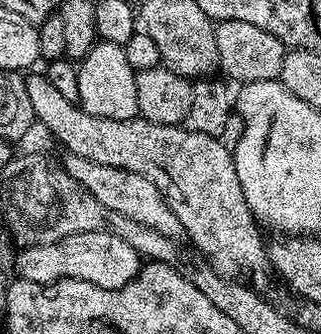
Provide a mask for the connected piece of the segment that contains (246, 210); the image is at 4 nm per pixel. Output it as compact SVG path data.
M44 73L32 74L25 78L25 83L34 119L40 125L42 122L68 153L147 176L159 188L171 212L179 216L188 241L193 241L192 245L224 278L237 280L245 276L241 274L253 274L267 266L266 239L261 239L261 228L243 196L233 151L224 146L221 138L191 132L184 125L155 124L140 116L133 120L91 116L80 104L68 102Z

